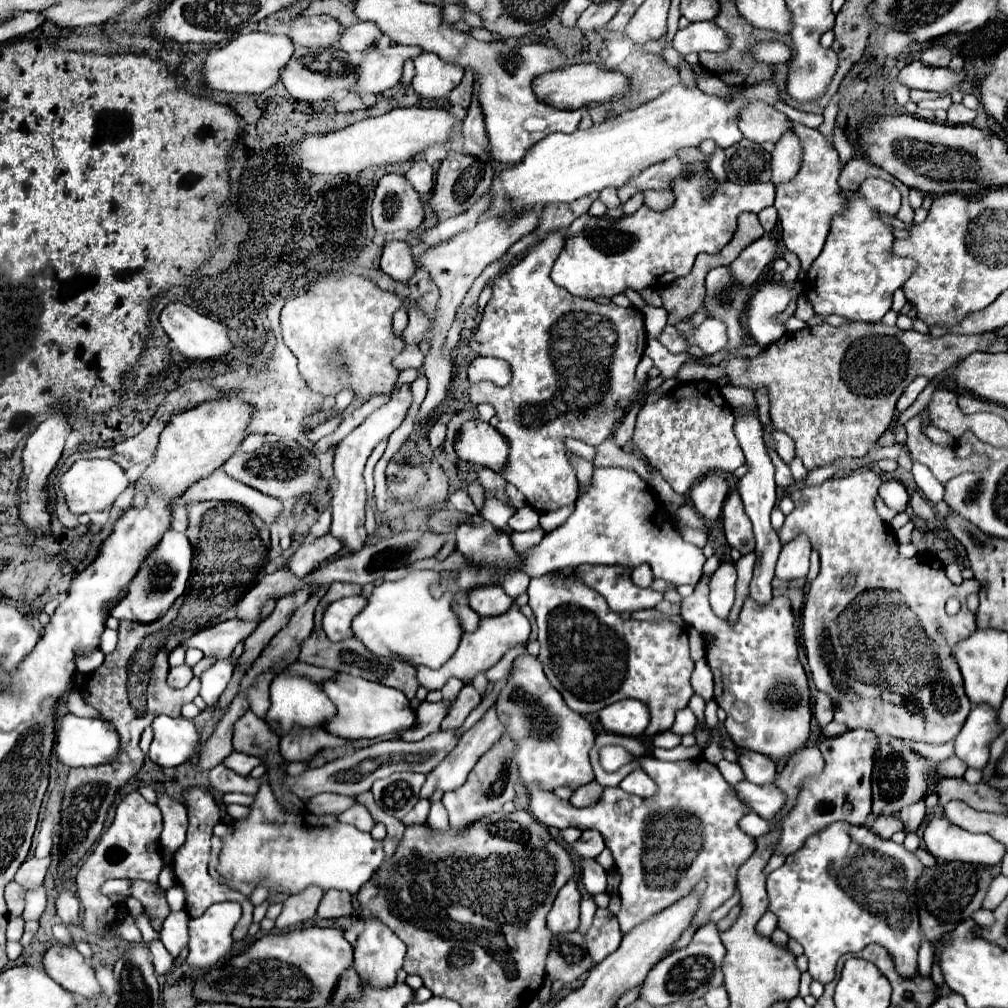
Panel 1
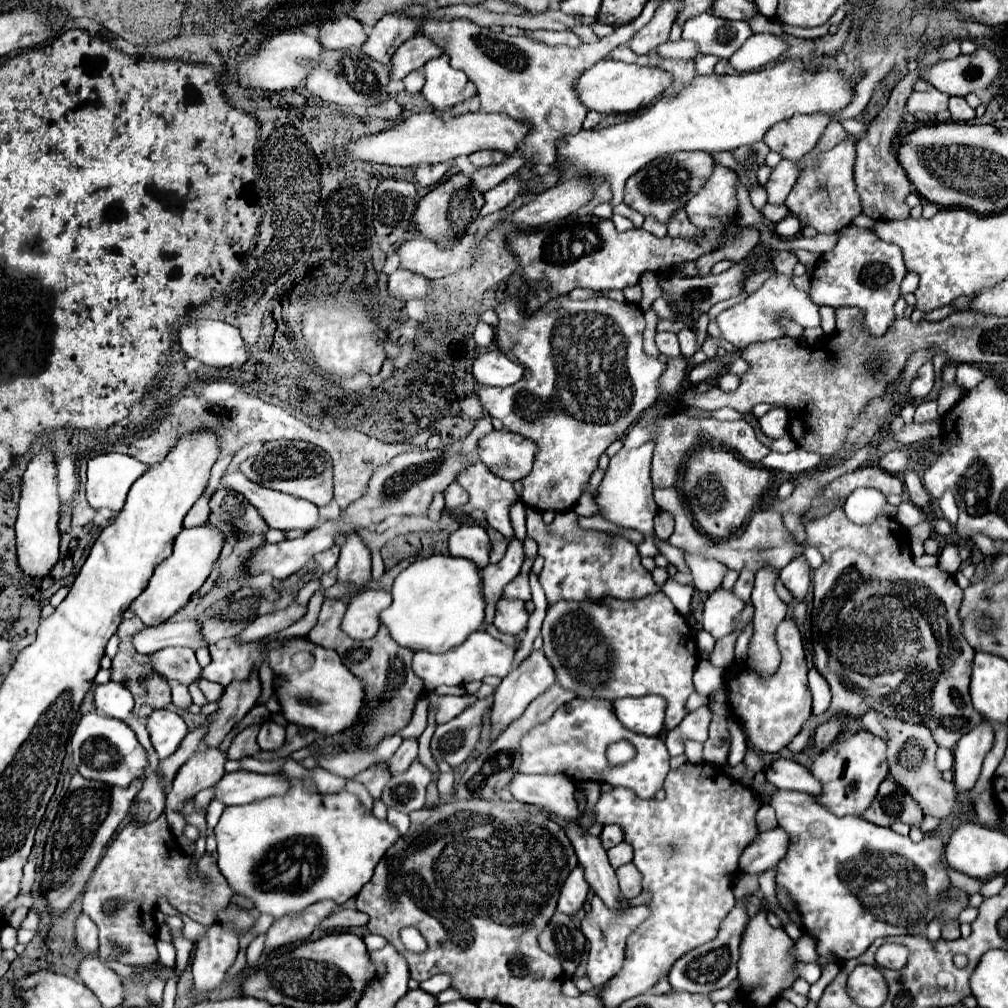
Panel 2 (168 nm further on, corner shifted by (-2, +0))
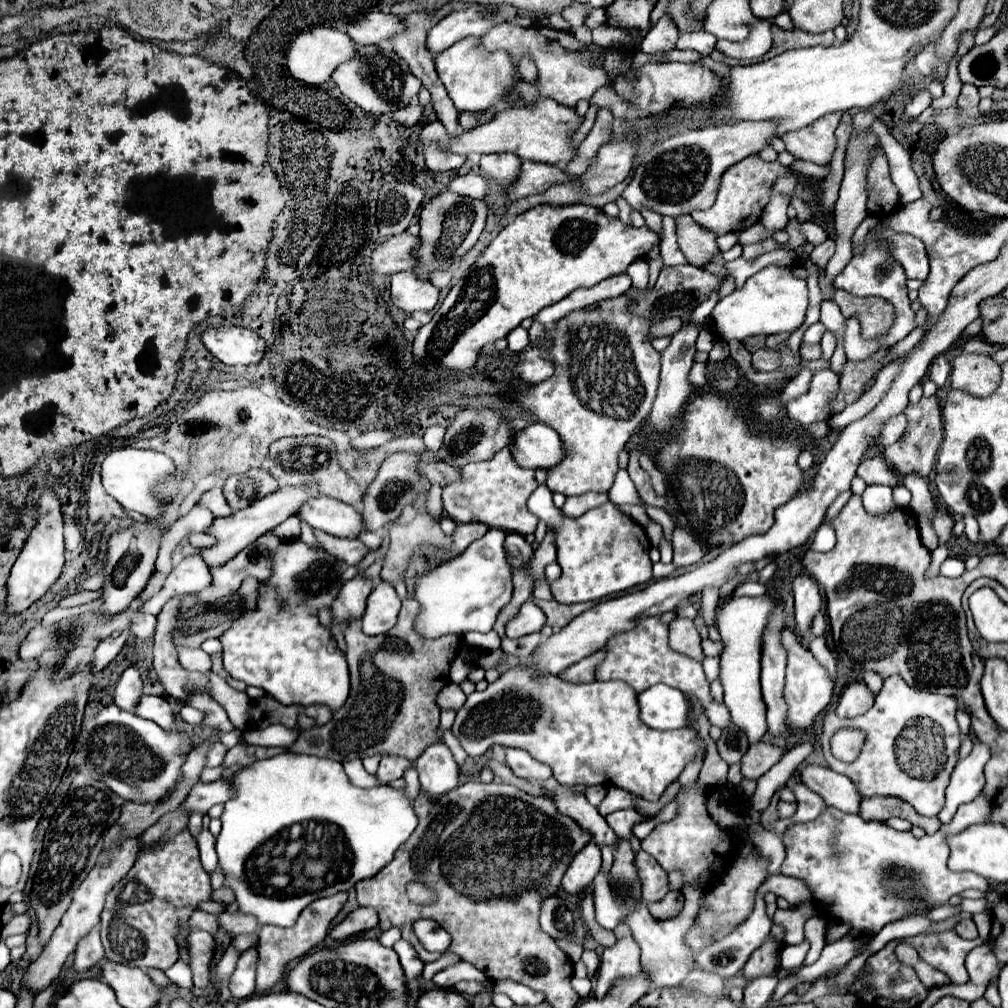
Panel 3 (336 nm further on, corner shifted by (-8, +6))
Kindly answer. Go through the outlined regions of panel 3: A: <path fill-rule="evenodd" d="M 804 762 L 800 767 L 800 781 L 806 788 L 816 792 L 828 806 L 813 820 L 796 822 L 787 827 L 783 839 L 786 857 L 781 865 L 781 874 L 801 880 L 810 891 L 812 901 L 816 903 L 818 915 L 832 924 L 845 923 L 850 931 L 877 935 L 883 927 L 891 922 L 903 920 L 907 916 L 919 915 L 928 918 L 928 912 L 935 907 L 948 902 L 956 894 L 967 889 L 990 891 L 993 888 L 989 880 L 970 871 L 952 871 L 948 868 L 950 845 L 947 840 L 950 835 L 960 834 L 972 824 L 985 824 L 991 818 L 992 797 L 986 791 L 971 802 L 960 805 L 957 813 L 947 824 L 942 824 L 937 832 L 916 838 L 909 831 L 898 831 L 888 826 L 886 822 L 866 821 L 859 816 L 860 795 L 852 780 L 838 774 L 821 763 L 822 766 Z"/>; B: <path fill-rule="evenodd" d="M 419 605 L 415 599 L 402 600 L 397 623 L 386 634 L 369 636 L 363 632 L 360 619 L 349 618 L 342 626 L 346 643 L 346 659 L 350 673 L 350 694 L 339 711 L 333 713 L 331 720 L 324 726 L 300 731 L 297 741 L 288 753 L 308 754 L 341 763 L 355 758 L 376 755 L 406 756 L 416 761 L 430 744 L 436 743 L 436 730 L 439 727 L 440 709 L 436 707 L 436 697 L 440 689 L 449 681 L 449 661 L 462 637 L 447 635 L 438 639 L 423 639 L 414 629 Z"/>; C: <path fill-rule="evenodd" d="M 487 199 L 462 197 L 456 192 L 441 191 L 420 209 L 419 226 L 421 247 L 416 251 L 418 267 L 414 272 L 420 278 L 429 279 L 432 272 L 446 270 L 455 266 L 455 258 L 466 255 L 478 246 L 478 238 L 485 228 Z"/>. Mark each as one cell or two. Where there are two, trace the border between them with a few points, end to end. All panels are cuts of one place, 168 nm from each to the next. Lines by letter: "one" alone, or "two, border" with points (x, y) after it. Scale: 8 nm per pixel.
A: two, border (828, 806), (833, 805), (840, 811), (857, 814)
B: one
C: one

